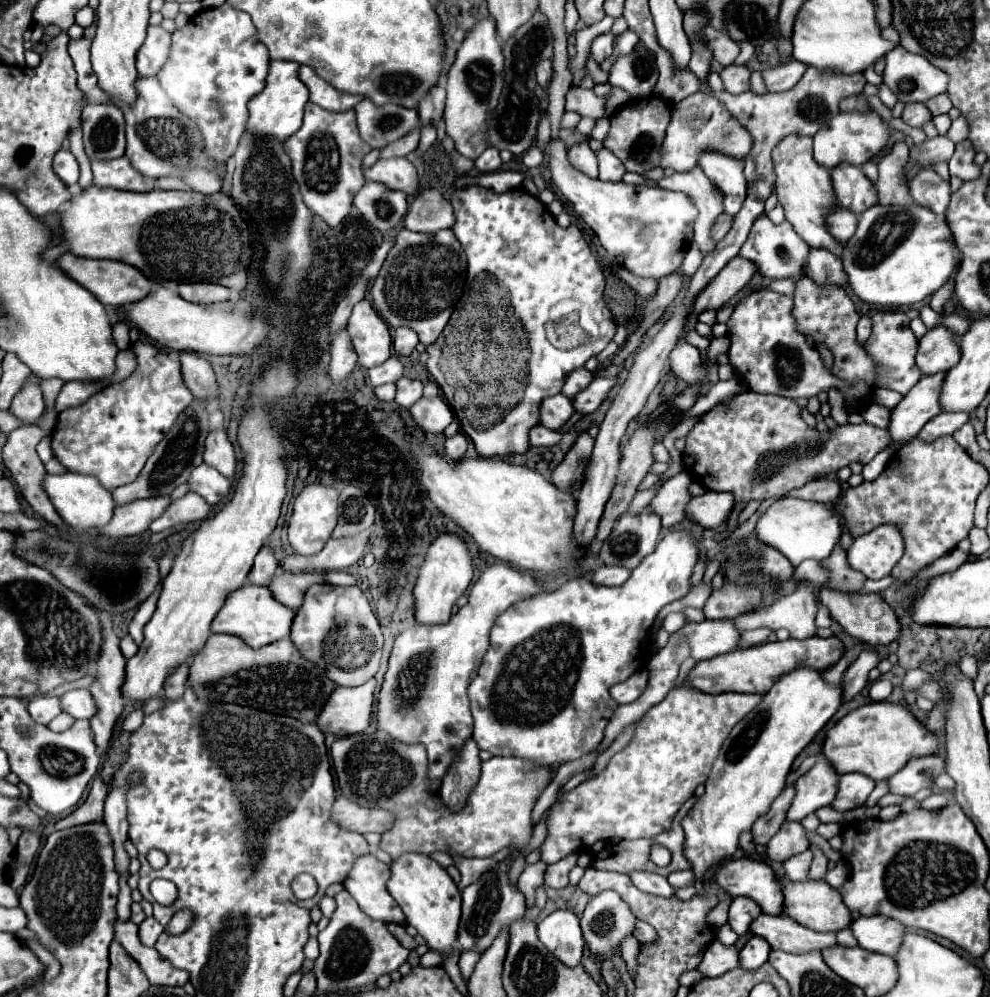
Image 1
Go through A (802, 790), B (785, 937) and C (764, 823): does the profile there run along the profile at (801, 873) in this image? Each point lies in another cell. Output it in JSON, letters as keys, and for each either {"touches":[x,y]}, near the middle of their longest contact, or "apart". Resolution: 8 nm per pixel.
{"A":"apart","B":"apart","C":"apart"}

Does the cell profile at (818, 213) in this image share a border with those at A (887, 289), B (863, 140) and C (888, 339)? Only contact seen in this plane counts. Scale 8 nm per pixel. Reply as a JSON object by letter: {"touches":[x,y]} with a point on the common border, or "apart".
{"A":{"touches":[842,251]},"B":{"touches":[815,159]},"C":"apart"}

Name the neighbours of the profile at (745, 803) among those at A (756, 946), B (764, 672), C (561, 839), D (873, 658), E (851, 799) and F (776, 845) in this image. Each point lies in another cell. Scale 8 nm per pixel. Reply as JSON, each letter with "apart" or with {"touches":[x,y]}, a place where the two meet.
{"A":"apart","B":{"touches":[791,670]},"C":{"touches":[729,734]},"D":{"touches":[842,692]},"E":"apart","F":"apart"}

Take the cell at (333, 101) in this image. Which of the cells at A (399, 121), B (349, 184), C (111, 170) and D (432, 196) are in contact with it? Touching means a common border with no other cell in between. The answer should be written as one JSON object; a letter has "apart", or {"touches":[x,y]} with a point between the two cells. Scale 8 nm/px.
{"A":{"touches":[358,102]},"B":{"touches":[329,109]},"C":"apart","D":"apart"}

